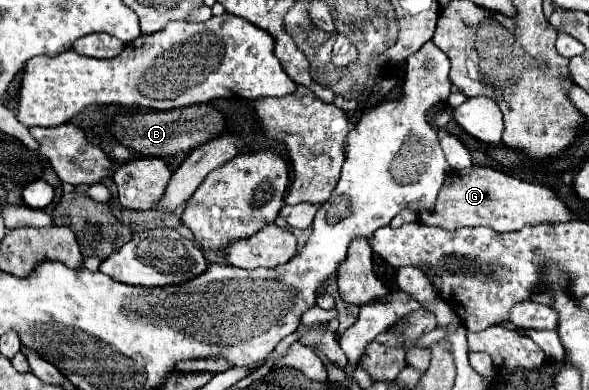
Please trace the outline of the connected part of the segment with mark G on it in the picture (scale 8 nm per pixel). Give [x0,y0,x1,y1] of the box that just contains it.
[418,166,572,232]

